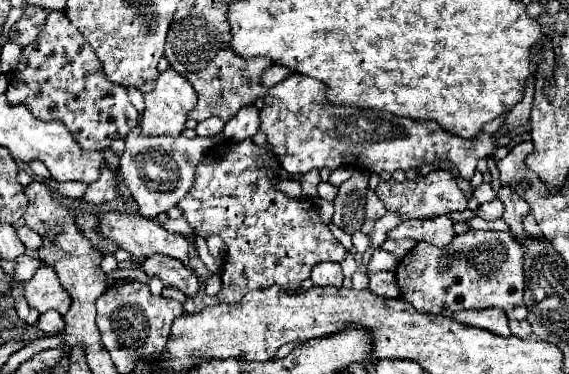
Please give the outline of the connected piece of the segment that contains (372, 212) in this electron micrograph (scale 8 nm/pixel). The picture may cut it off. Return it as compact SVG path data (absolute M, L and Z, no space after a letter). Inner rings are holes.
M374 190L366 192L366 220L378 220L386 214L384 204L380 202L380 198L376 196Z

